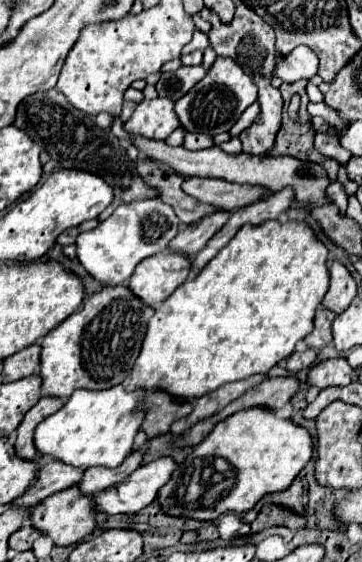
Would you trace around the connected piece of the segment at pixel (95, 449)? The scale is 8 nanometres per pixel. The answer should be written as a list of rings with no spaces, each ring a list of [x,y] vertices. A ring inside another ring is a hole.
[[[121,385],[99,393],[77,389],[57,413],[47,417],[47,421],[41,421],[35,429],[33,443],[37,453],[81,469],[119,467],[123,459],[131,453],[133,439],[143,421],[143,417],[135,413],[135,405],[139,405],[141,395],[143,391],[129,393]]]

